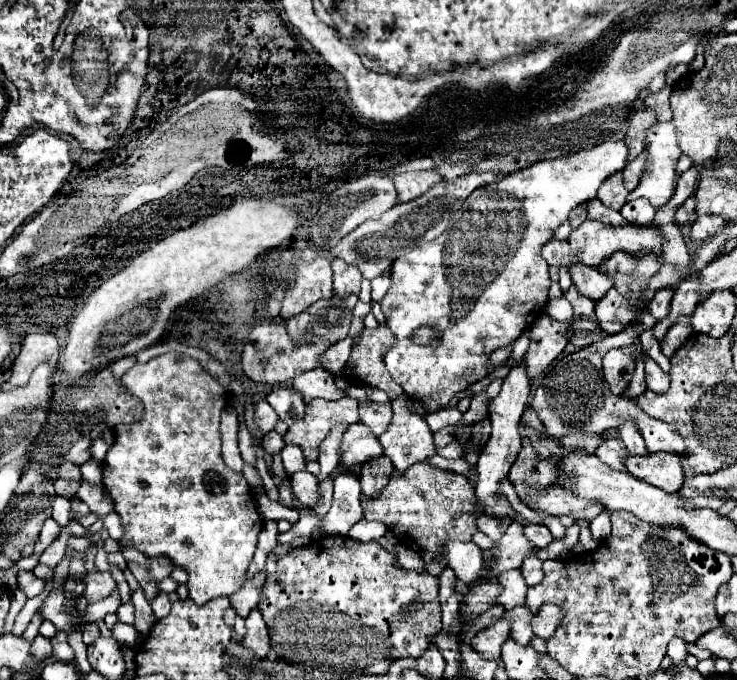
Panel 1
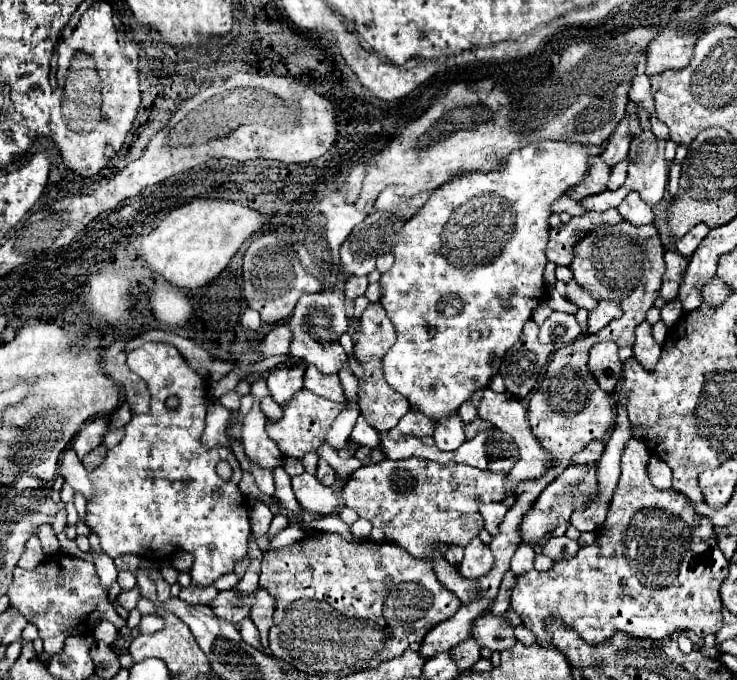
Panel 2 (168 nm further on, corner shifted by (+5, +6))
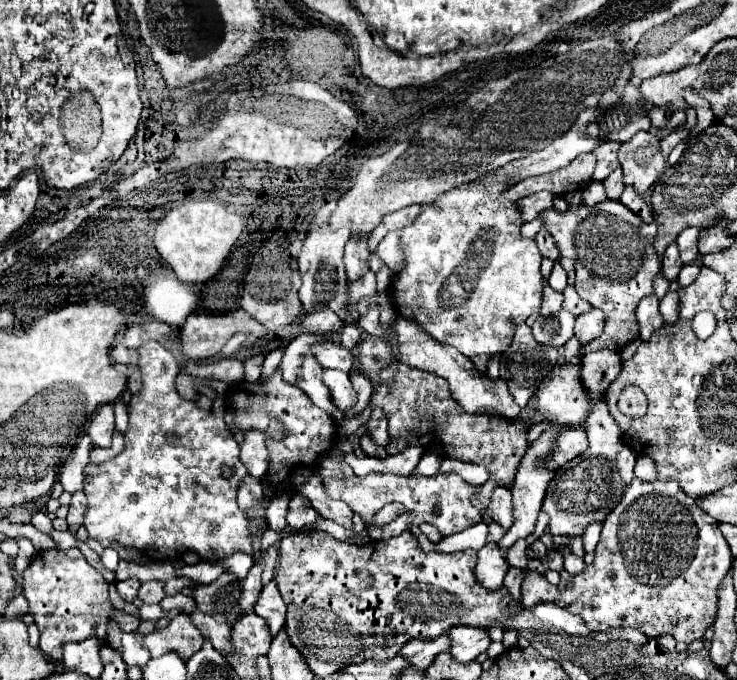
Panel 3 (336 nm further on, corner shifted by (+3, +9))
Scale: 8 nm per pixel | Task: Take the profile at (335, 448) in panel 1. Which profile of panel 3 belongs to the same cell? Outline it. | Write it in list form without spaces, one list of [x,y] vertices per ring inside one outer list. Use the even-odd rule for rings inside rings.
[[[352,370],[350,380],[352,380],[352,386],[354,386],[356,394],[358,394],[358,402],[356,402],[356,406],[354,406],[352,410],[348,410],[346,414],[354,414],[354,412],[364,410],[364,408],[368,406],[368,402],[370,402],[372,392],[374,392],[374,386],[370,386],[370,382],[366,382],[366,378],[362,378],[362,374],[358,374],[358,370]]]

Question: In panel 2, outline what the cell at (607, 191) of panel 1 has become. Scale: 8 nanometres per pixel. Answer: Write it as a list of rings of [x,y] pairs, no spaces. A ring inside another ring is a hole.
[[[594,157],[590,161],[588,177],[578,187],[574,187],[572,191],[568,191],[568,195],[582,201],[582,199],[586,199],[590,195],[604,193],[606,191],[606,183],[608,183],[608,175],[610,175],[610,167],[600,157]]]

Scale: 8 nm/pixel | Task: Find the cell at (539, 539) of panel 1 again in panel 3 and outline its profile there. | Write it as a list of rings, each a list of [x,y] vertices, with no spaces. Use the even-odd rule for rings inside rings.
[[[576,554],[564,556],[564,570],[566,570],[570,576],[580,574],[584,568],[586,568],[586,562],[584,562],[580,556],[576,556]]]

